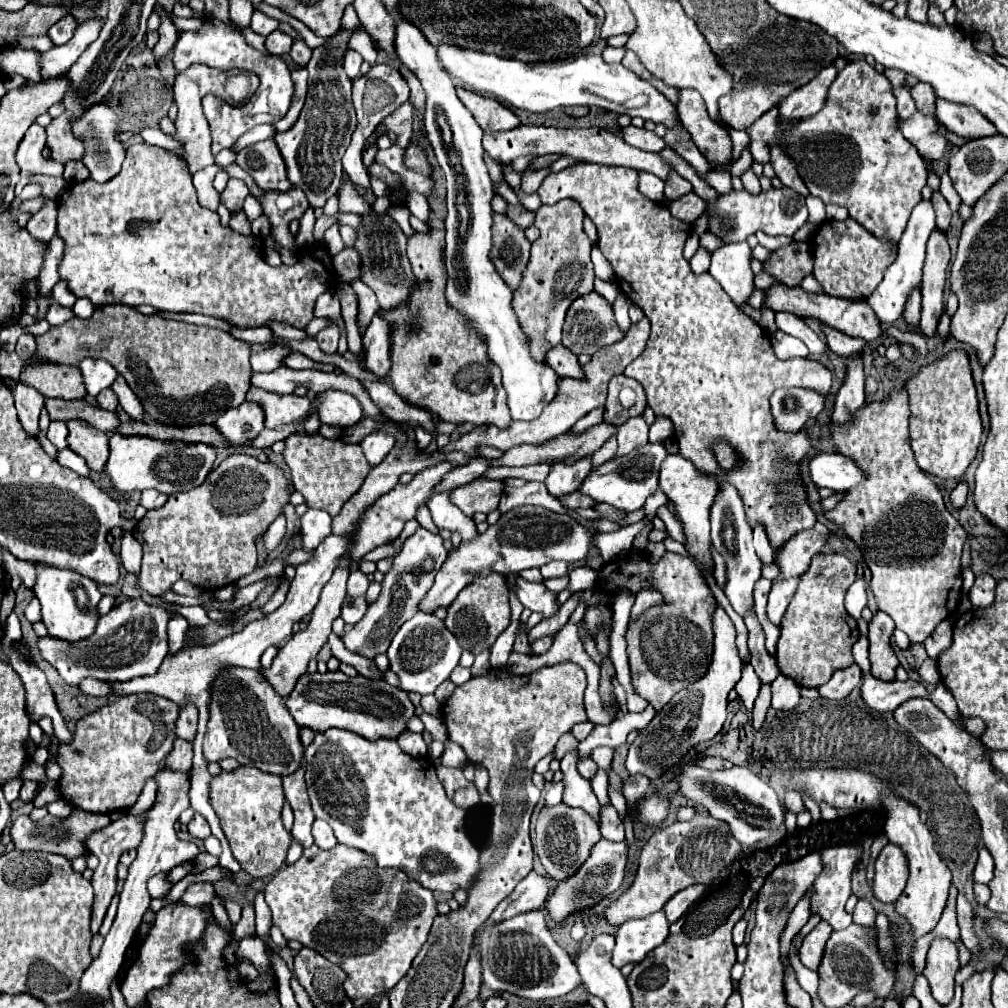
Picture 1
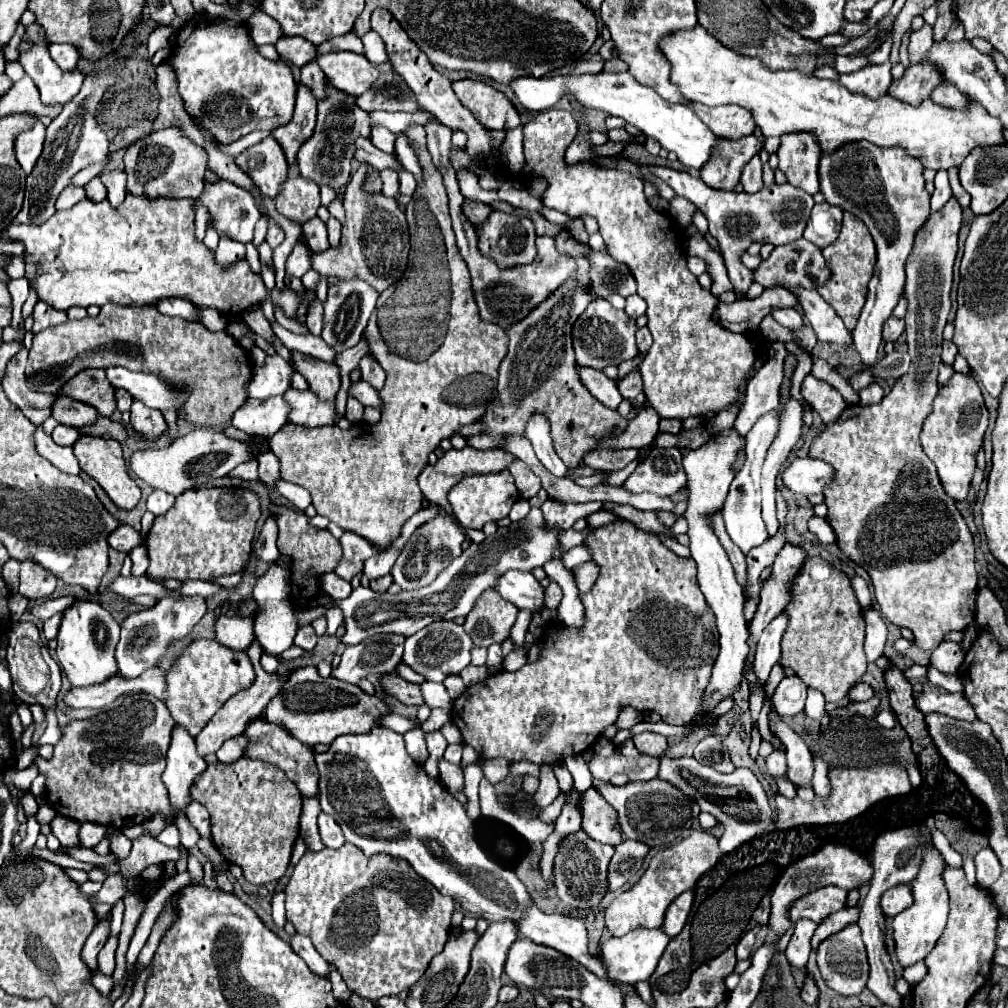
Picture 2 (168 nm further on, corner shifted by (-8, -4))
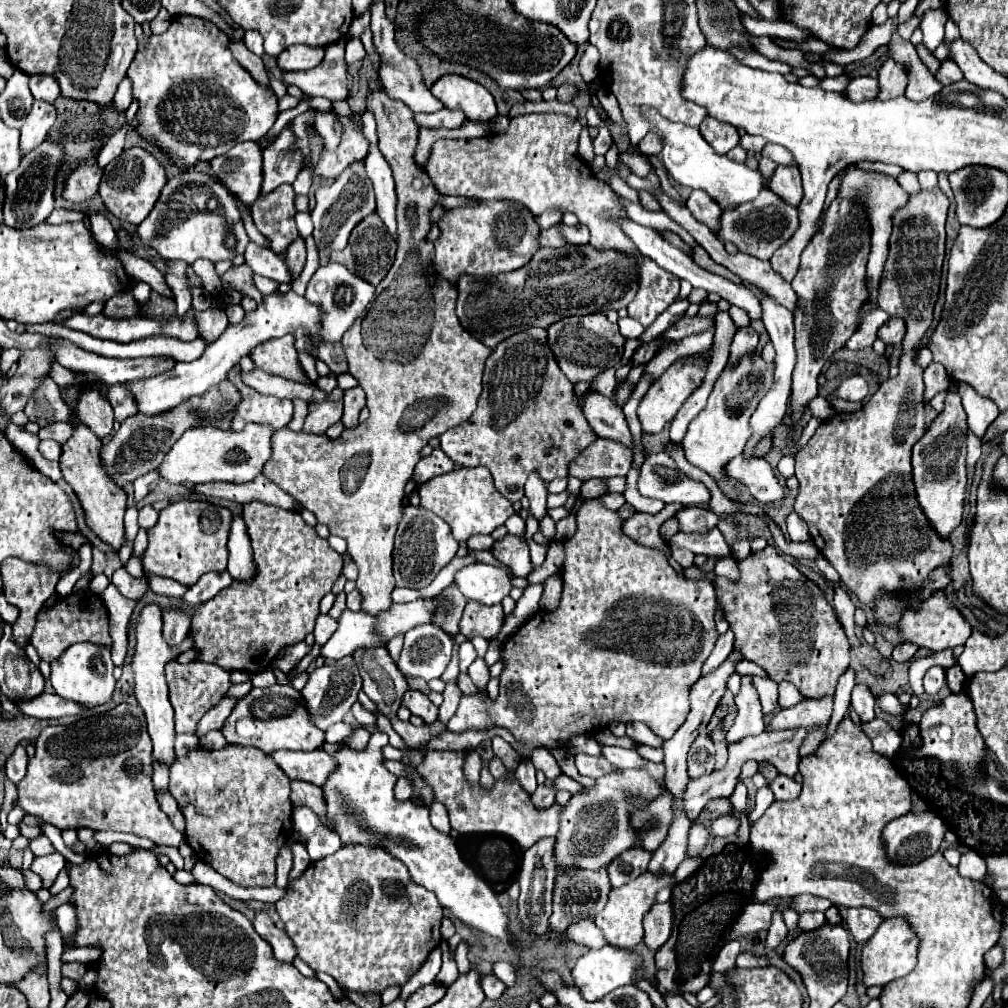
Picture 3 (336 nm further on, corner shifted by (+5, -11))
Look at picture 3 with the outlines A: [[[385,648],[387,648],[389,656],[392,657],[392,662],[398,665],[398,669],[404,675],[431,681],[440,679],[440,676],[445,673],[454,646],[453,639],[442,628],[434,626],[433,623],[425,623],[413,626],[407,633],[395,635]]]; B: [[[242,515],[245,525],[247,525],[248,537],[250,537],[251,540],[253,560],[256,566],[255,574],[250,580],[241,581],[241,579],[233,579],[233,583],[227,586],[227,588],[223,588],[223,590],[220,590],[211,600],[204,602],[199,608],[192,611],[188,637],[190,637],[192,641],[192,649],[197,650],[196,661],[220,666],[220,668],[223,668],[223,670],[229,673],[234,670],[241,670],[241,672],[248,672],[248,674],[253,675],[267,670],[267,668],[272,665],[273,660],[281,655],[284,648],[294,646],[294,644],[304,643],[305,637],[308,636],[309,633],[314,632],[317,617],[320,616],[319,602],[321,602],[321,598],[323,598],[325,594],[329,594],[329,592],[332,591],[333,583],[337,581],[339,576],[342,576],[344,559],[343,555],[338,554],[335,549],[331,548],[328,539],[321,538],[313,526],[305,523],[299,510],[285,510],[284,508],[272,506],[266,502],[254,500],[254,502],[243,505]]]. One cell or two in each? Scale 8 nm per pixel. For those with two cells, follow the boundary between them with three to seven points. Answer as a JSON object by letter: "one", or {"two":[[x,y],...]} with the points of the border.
{"A":{"two":[[404,633],[402,647],[397,659],[398,664]]},"B":"one"}

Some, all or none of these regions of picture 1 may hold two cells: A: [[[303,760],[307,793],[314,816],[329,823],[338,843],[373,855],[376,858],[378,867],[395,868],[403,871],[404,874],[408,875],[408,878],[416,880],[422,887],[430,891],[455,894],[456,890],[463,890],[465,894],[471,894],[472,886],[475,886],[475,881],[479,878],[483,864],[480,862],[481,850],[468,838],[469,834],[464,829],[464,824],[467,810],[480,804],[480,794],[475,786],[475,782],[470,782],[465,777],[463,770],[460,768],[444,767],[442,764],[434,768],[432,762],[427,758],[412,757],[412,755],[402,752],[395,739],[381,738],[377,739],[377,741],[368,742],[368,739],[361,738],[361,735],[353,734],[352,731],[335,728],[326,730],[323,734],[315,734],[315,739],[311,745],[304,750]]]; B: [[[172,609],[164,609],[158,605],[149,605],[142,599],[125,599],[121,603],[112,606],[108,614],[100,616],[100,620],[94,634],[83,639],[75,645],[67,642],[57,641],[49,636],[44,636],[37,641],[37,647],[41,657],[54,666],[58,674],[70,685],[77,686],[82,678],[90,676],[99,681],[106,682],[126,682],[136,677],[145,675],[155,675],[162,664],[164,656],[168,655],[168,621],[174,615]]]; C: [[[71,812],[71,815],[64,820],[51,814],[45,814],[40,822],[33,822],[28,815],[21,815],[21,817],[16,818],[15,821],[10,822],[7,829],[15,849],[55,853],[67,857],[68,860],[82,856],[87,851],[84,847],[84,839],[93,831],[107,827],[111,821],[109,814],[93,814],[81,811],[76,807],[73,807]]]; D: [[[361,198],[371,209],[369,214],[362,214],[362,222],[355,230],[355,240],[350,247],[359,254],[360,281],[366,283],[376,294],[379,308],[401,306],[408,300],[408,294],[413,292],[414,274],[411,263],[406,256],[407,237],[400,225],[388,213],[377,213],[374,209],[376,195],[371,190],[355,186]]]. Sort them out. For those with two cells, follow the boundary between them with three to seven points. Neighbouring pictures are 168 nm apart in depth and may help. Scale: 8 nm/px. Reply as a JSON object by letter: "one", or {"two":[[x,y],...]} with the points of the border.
{"A":{"two":[[435,768],[435,775],[442,785],[445,794],[457,806],[466,810]]},"B":"one","C":"one","D":"one"}

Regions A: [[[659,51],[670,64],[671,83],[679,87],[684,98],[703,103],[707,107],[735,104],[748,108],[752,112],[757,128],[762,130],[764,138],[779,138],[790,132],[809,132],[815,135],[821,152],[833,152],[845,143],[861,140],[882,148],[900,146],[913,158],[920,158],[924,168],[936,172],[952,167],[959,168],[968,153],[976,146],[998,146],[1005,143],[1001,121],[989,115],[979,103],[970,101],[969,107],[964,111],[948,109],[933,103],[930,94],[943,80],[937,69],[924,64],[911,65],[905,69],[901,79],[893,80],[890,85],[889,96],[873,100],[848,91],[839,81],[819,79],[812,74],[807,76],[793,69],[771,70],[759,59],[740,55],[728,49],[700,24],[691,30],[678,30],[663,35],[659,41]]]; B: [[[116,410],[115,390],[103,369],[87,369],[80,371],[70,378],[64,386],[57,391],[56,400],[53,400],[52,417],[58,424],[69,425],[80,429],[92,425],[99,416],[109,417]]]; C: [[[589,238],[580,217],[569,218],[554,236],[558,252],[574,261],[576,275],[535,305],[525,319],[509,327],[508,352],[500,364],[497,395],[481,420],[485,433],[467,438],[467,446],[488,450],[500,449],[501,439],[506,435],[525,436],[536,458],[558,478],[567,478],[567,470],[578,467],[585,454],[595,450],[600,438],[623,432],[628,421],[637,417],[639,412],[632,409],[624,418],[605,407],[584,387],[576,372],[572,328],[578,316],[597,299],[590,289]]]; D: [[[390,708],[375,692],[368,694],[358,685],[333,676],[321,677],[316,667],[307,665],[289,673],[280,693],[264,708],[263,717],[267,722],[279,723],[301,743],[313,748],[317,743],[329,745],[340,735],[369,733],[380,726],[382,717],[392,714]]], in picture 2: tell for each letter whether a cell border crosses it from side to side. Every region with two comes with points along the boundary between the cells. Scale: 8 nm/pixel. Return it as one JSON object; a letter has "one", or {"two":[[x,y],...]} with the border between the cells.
{"A":{"two":[[889,96],[901,98],[914,105],[918,105],[926,98],[929,99]]},"B":{"two":[[57,394],[65,394],[75,400],[85,402],[93,406],[99,415]]},"C":{"two":[[525,435],[527,419],[536,411],[543,412],[549,423],[553,449],[567,469]]},"D":"one"}

